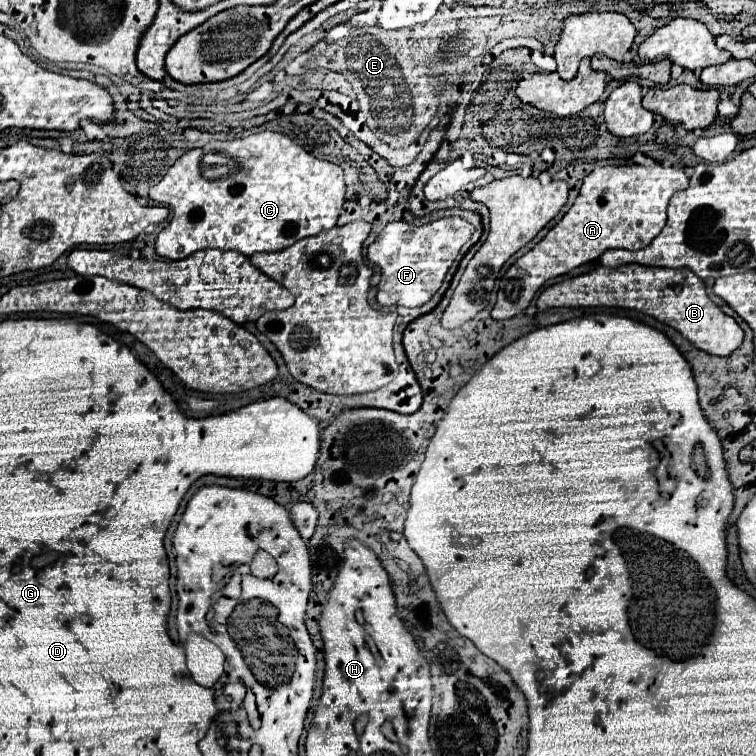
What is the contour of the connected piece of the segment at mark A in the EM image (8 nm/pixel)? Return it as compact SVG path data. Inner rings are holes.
M654 163L652 167L608 165L592 169L592 173L584 177L582 189L570 211L500 279L492 317L510 319L522 313L548 279L590 263L608 249L644 249L650 245L666 225L666 207L670 197L686 187L688 177L682 167L664 167Z

